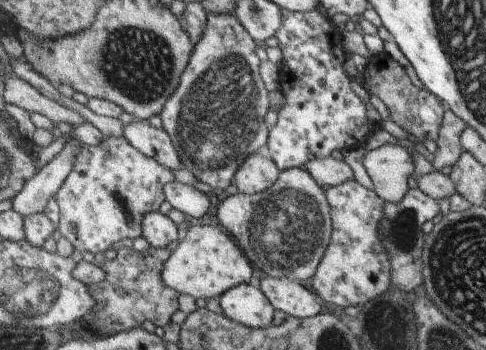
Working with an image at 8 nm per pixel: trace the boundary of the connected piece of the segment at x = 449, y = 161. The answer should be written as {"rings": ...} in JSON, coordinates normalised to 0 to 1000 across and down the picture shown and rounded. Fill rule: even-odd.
{"rings":[[[918,311],[905,394],[897,403],[899,434],[889,463],[893,489],[905,489],[918,474],[932,477],[942,463],[951,437],[957,434],[949,409],[949,389],[961,360],[961,349],[938,331],[930,311]]]}

